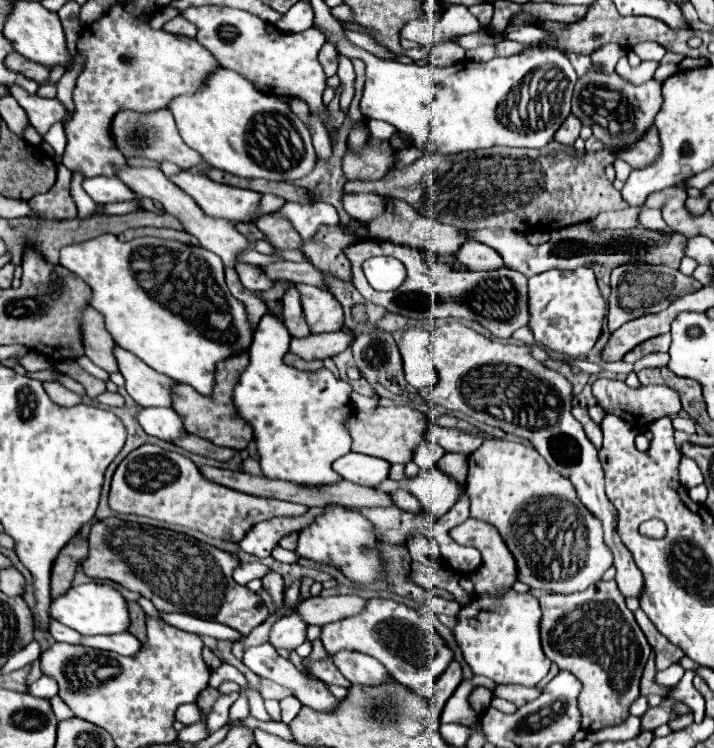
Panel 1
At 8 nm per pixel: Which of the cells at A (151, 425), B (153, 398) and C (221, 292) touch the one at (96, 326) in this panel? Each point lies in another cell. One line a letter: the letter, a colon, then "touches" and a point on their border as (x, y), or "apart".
A: apart
B: touches (114, 358)
C: touches (103, 322)

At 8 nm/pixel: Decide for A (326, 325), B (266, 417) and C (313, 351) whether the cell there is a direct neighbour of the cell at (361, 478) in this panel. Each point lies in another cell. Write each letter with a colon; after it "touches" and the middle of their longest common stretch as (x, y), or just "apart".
A: apart
B: touches (335, 460)
C: apart

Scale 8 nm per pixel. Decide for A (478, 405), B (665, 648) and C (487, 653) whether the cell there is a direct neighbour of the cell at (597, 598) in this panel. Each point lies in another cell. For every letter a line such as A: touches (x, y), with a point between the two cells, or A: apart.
A: touches (619, 588)
B: touches (642, 631)
C: touches (539, 633)

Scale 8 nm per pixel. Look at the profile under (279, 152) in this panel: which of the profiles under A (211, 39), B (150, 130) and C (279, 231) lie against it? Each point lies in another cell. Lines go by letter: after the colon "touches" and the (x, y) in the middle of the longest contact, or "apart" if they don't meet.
A: touches (250, 81)
B: touches (182, 138)
C: apart

